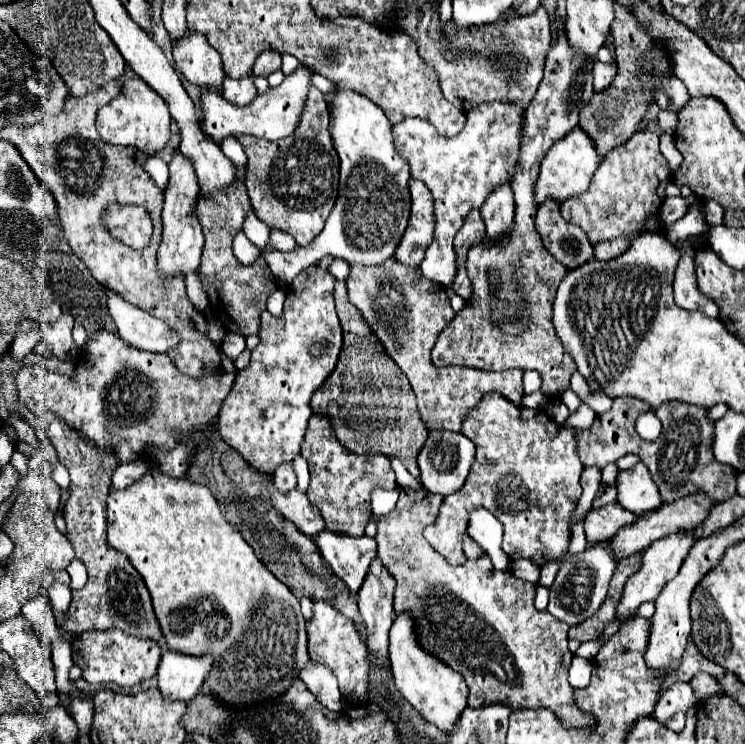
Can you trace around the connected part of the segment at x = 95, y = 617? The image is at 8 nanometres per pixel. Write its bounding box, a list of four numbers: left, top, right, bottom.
[44,415,162,643]

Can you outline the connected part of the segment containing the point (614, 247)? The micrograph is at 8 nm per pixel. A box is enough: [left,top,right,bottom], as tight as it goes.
[594,239,632,261]

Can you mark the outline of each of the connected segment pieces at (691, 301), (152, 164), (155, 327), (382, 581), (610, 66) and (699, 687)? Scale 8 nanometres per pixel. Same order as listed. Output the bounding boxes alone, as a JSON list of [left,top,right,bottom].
[[674,237,720,317],[144,157,168,191],[106,291,178,353],[358,559,396,667],[592,61,616,91],[690,671,724,703]]

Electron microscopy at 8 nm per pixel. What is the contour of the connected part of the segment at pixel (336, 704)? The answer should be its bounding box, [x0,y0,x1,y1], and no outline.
[300,661,344,711]

